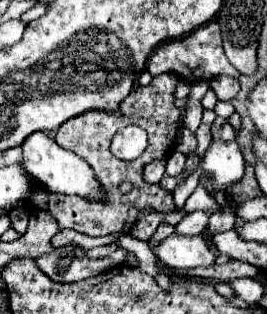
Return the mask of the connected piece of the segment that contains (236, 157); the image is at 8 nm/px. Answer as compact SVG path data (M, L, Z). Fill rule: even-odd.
M212 141L206 155L204 155L204 171L202 175L214 175L214 185L204 185L208 193L214 195L212 187L226 191L226 187L234 181L238 181L244 173L244 157L238 147L238 143L222 143Z

